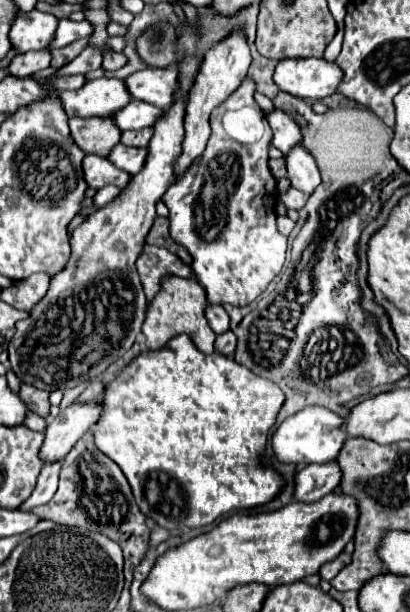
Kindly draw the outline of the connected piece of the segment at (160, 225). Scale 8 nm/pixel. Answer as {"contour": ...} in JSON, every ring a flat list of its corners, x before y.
{"contour":[[158,216,158,218,154,220,152,230,148,232,146,244,156,244,156,246,162,246,162,248,170,250,170,252,176,254,184,264,190,264,190,262,192,262,192,260,190,260,192,256,190,256,180,244,172,242,172,238,170,238,170,234,168,234,168,220,162,218,162,216]]}

